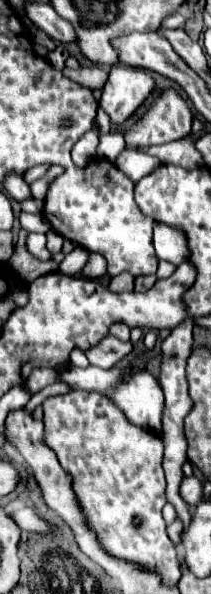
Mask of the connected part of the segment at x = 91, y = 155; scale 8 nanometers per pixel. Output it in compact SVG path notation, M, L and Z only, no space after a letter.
M95 120L93 128L87 134L83 134L83 138L79 138L79 142L73 146L71 150L73 162L77 166L87 166L89 162L93 162L97 158L97 144L99 144L99 124Z

